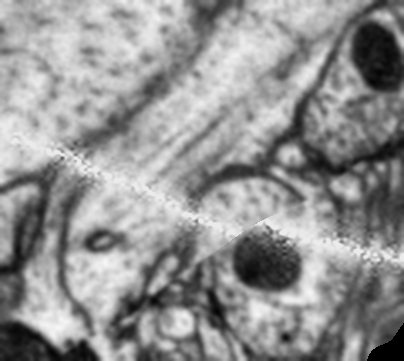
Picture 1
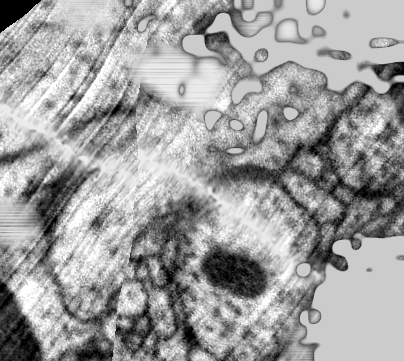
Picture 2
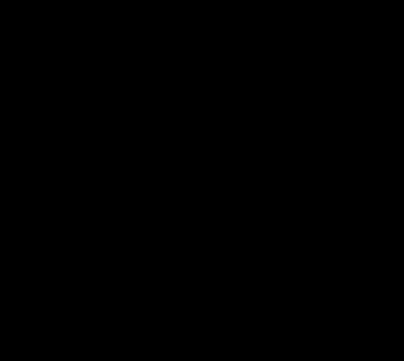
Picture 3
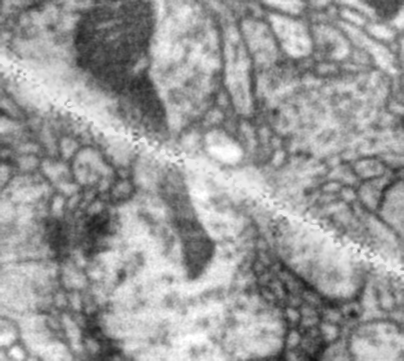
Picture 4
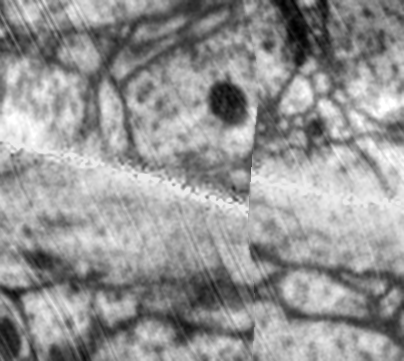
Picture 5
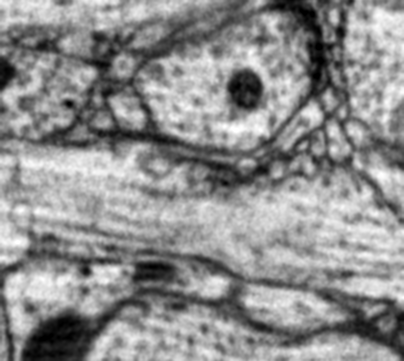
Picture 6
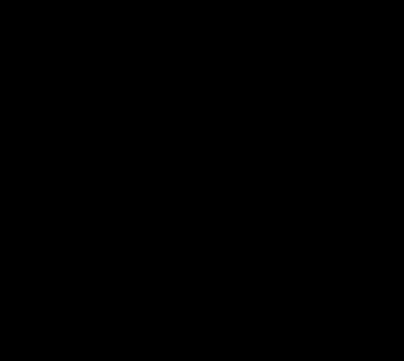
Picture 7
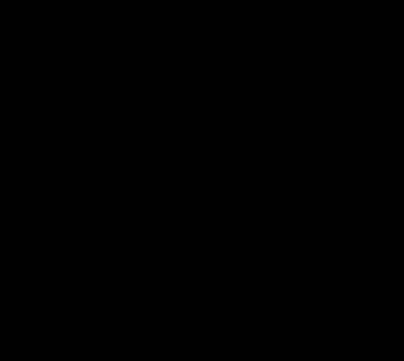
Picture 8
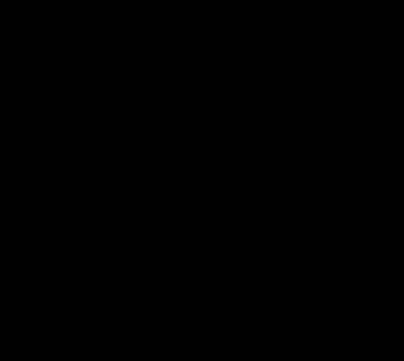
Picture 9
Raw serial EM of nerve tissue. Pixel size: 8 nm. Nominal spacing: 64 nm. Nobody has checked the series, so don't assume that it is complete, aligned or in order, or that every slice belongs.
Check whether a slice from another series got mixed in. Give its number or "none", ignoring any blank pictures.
4

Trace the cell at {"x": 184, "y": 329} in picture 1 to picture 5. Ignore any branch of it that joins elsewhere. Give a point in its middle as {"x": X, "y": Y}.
{"x": 333, "y": 116}

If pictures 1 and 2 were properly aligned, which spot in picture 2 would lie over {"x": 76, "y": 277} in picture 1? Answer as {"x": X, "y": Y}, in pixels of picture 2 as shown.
{"x": 67, "y": 255}

